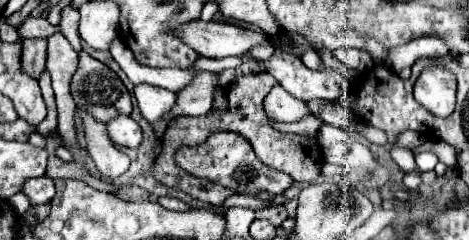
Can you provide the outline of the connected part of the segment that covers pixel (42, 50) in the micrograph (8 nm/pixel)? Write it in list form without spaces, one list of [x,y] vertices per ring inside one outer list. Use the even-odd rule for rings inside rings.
[[[32,38],[24,40],[24,50],[22,50],[22,68],[26,74],[38,78],[42,70],[46,68],[46,38]]]

